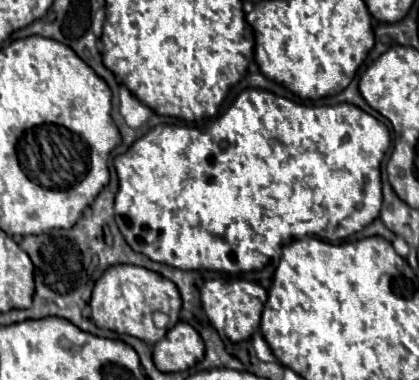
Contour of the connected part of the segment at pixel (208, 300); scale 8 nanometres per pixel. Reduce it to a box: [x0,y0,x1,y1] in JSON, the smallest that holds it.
[201,278,267,342]

